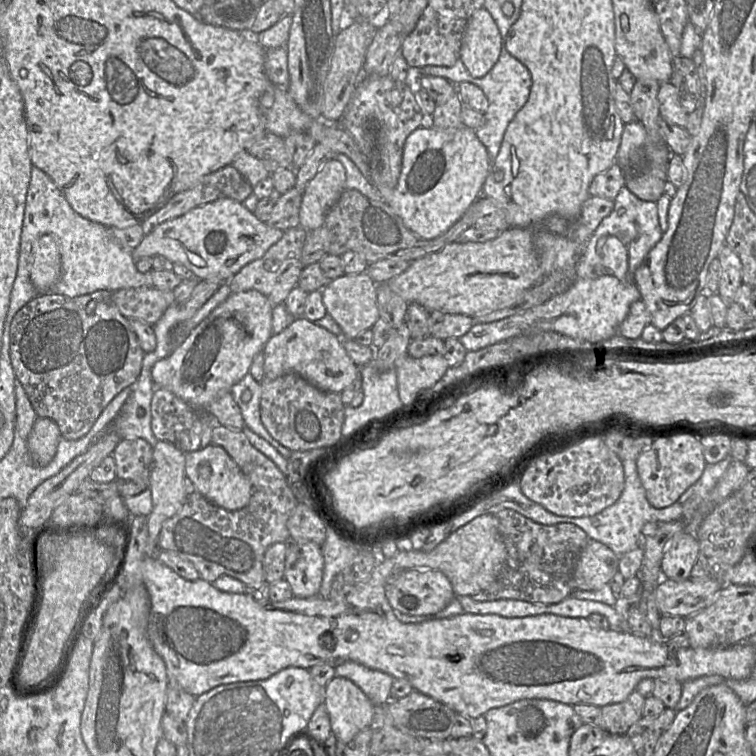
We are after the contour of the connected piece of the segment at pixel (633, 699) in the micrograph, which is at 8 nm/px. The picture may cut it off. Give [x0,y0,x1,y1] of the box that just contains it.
[599,691,645,734]

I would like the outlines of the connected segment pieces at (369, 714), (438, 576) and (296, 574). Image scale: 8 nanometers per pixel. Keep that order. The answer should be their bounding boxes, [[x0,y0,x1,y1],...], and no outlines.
[[322,676,375,742],[386,570,456,616],[283,536,324,598]]

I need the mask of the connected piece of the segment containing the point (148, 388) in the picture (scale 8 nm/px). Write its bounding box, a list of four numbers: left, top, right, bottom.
[108,356,165,446]

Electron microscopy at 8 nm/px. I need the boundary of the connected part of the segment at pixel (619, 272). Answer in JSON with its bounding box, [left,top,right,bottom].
[459,187,663,352]

